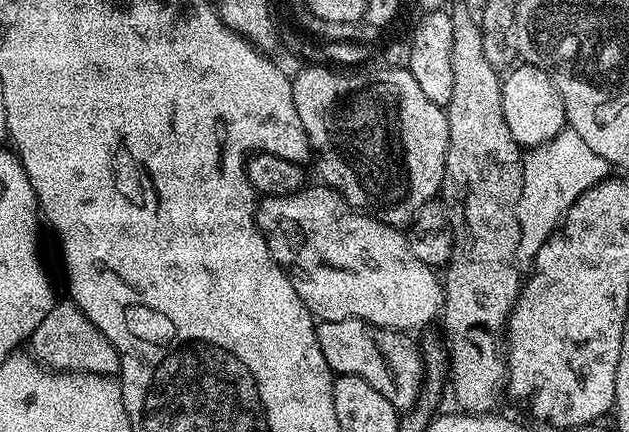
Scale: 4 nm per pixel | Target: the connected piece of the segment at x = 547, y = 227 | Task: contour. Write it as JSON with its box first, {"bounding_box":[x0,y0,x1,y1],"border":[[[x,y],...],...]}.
{"bounding_box":[517,128,611,263],"border":[[[571,128],[562,129],[559,135],[555,135],[547,143],[535,145],[524,150],[521,158],[521,194],[517,204],[517,218],[519,219],[519,243],[517,244],[517,259],[521,263],[532,262],[533,256],[547,243],[551,234],[556,233],[565,212],[577,202],[577,198],[599,181],[604,181],[610,176],[611,166],[609,162],[595,155],[587,143]]]}

